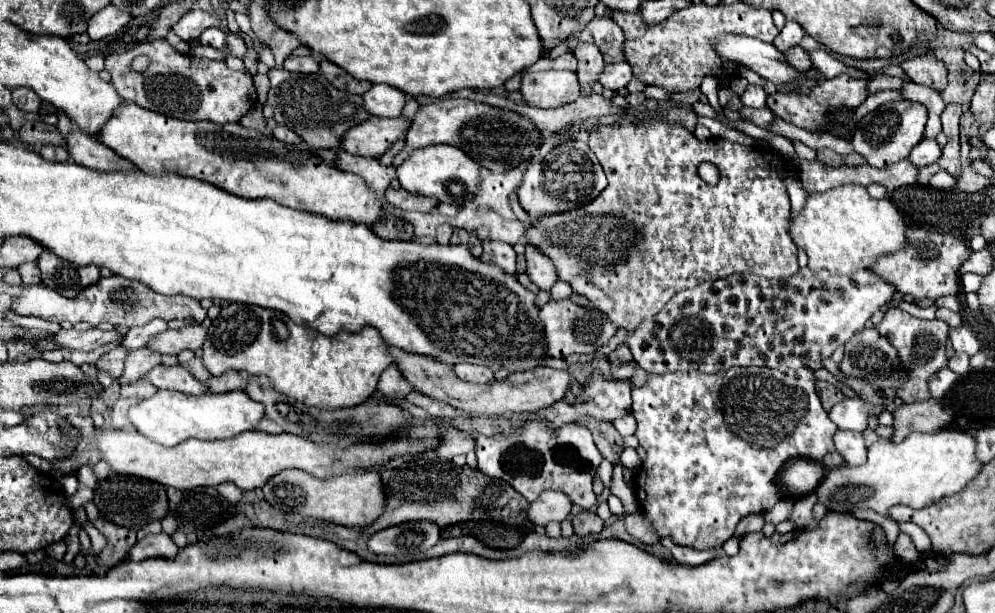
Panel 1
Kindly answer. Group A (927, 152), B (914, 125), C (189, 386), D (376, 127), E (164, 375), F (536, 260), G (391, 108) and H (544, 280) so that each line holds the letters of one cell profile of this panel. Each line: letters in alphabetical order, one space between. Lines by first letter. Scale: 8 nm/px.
A
B
C E
D
F H
G

